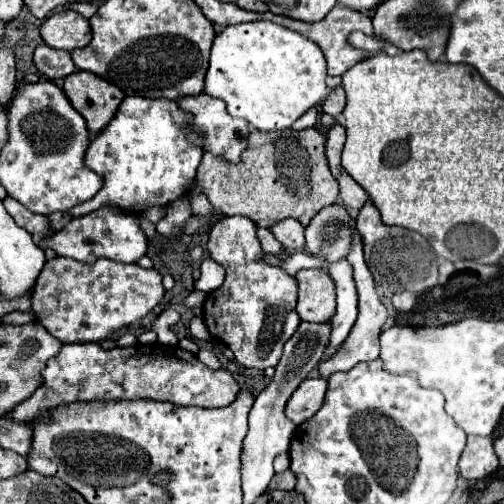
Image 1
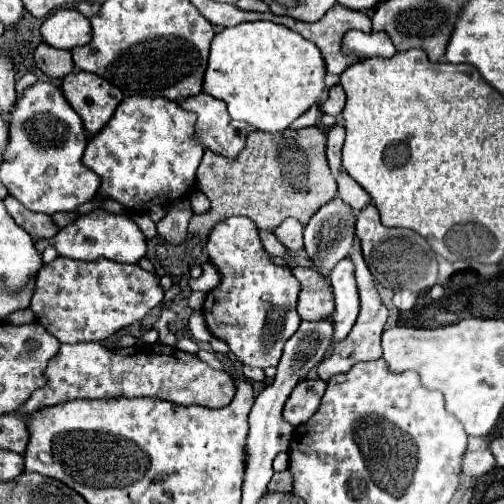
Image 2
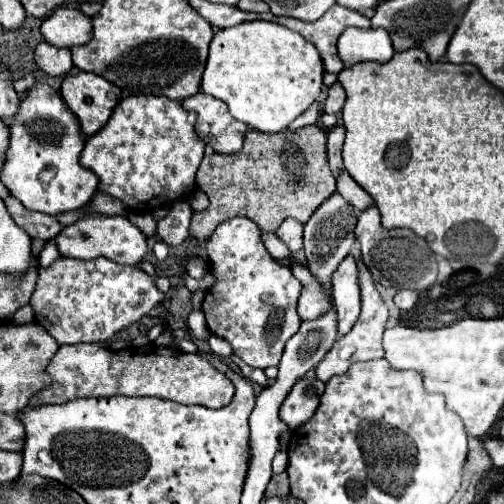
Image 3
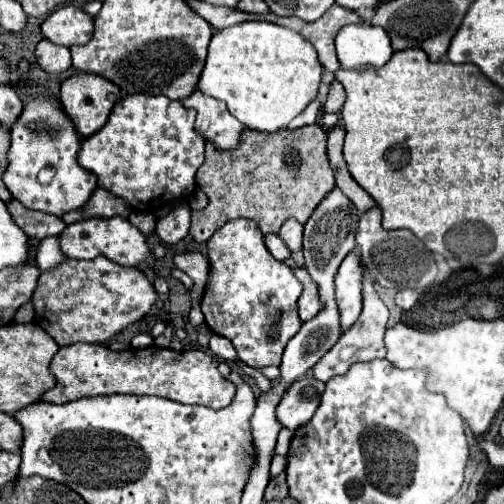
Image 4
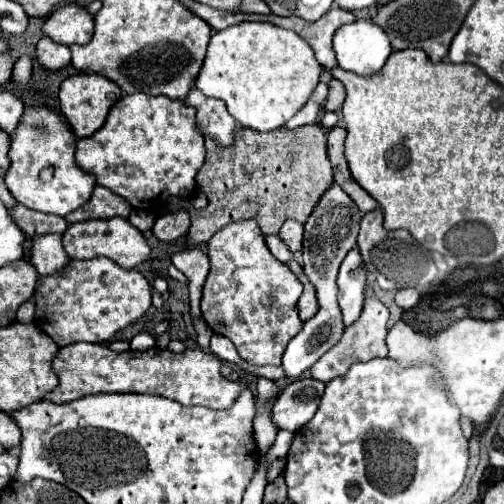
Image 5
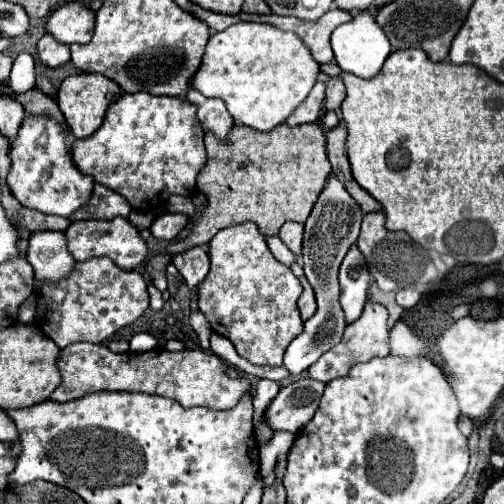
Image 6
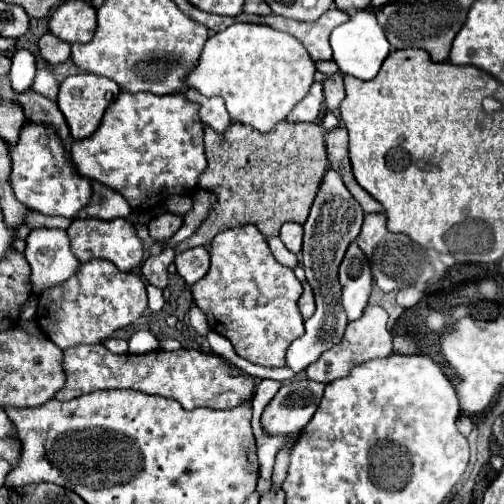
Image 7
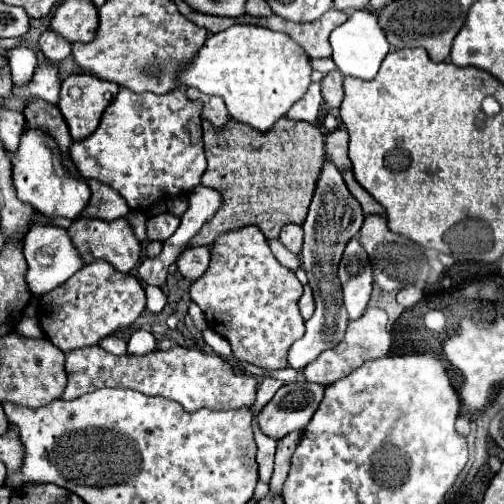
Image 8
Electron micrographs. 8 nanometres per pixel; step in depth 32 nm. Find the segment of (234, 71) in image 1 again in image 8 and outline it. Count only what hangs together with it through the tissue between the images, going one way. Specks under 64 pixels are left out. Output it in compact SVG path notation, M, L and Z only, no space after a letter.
M234 24L206 38L190 64L178 74L178 82L224 98L234 120L266 132L266 128L272 128L272 124L286 116L288 108L304 96L310 74L308 54L290 36L252 24Z

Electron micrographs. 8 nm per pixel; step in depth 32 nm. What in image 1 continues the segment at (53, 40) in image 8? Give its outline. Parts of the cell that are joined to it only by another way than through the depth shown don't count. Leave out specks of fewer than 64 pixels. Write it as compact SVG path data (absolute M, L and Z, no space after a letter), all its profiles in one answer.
M40 44L36 48L36 52L34 52L34 64L50 80L66 78L68 74L72 74L76 70L70 52L56 50L56 48L50 48L46 44Z

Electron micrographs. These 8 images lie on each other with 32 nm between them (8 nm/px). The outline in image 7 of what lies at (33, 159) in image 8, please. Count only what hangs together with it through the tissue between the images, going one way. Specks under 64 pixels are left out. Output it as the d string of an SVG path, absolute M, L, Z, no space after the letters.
M26 122L20 132L16 148L10 150L10 158L12 158L10 184L14 188L16 198L28 208L46 216L76 218L78 212L88 204L92 194L90 180L78 176L66 162L62 142L50 126Z

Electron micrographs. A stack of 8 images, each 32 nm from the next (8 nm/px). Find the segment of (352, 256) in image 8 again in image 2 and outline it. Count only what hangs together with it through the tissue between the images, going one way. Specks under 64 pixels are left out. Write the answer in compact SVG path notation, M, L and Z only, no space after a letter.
M344 258L340 264L336 264L336 268L330 272L330 282L334 288L334 302L336 302L334 308L334 342L336 342L342 340L342 336L352 330L360 310L352 260Z

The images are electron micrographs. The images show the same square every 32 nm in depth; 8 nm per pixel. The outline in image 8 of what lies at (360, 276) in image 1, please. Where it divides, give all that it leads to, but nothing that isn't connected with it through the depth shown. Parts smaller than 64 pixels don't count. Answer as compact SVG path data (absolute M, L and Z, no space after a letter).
M366 308L362 318L358 318L358 320L348 324L346 338L336 348L330 348L328 352L320 354L318 360L314 360L312 364L308 364L308 368L302 370L302 374L306 376L308 382L330 386L336 380L348 376L354 368L360 368L360 364L364 364L364 362L368 362L372 358L386 356L388 350L390 350L390 344L392 344L392 336L386 330L386 324L388 324L388 316L386 316L384 310L380 310L380 308Z

